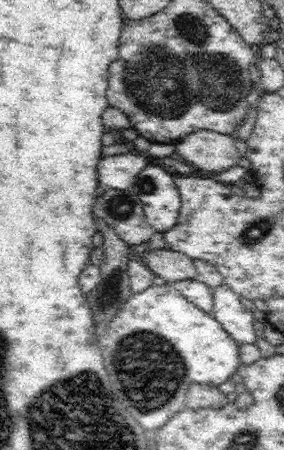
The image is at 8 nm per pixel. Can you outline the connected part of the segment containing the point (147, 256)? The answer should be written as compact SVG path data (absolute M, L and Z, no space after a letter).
M166 247L154 250L149 248L136 257L140 258L155 276L160 276L166 283L195 279L198 276L195 259Z

